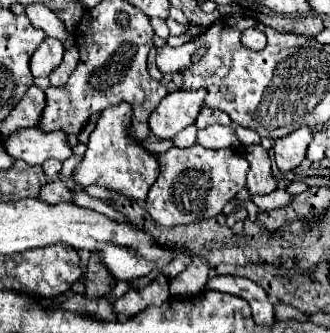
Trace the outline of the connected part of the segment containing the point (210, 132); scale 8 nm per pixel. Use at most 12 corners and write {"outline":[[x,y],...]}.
{"outline":[[231,125],[197,131],[197,143],[209,149],[239,149]]}

